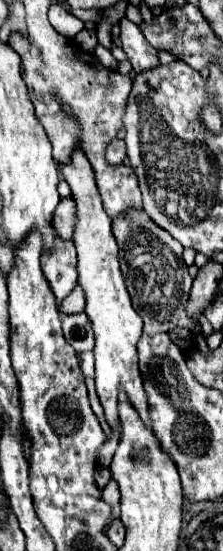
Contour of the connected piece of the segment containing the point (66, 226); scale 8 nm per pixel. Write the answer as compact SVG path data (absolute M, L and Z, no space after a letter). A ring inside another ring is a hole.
M62 198L60 204L56 206L52 214L52 228L60 238L70 240L74 232L74 200L72 198Z

